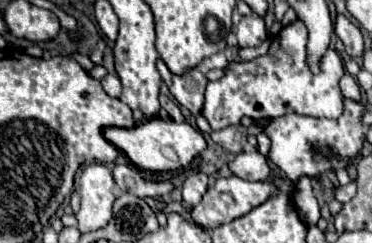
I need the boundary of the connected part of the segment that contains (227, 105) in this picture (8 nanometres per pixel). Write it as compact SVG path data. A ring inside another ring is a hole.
M295 20L293 24L285 26L277 38L273 40L269 52L265 56L259 56L251 62L231 62L227 66L227 74L219 78L217 82L209 82L205 90L205 104L203 104L203 116L209 120L213 130L221 130L231 124L239 124L243 116L251 116L253 120L265 120L265 118L279 118L285 114L299 114L299 116L313 116L313 118L339 118L343 114L343 94L339 90L339 80L345 74L343 62L335 50L327 50L327 54L321 60L321 74L313 74L305 62L305 46L307 46L307 28L301 20Z

